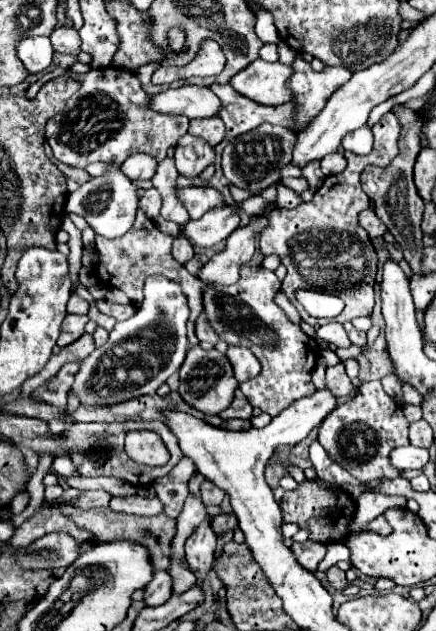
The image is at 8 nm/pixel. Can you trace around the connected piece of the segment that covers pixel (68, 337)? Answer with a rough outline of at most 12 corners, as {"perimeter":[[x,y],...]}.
{"perimeter":[[67,315],[57,339],[65,347],[85,333],[87,315]]}

